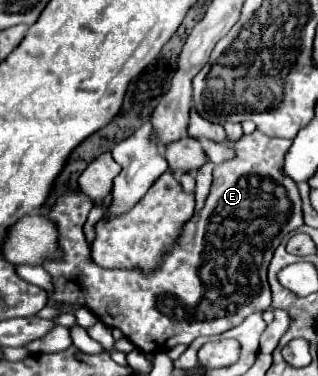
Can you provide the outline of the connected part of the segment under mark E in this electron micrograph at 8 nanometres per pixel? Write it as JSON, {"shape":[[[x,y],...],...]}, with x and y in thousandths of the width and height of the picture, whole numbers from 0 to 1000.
{"shape":[[[799,348],[792,359],[767,359],[755,375],[723,386],[742,396],[742,423],[673,449],[673,481],[642,556],[579,598],[553,657],[516,684],[516,699],[478,731],[447,731],[440,721],[321,721],[321,710],[302,710],[302,699],[283,689],[283,657],[258,620],[277,556],[289,556],[289,535],[264,529],[252,508],[201,513],[151,572],[182,593],[189,657],[201,668],[195,694],[138,699],[138,715],[170,747],[170,779],[157,795],[277,816],[321,859],[377,875],[453,939],[522,939],[566,912],[597,918],[629,891],[692,891],[755,864],[786,832],[836,827],[855,806],[849,758],[836,747],[849,689],[881,652],[887,625],[950,598],[937,497],[893,460],[893,412],[906,407],[918,370],[843,364],[818,348]]]}

